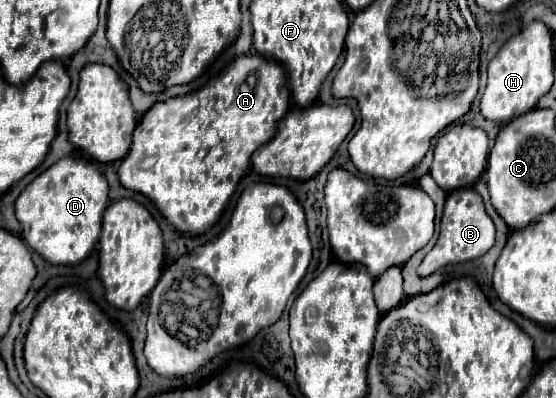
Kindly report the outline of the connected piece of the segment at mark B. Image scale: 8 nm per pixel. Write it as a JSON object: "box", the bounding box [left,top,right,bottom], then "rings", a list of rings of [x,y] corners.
{"box":[418,187,494,277],"rings":[[[470,187],[456,189],[456,191],[448,193],[448,197],[446,197],[438,241],[436,241],[434,249],[420,263],[418,275],[428,277],[434,271],[442,269],[444,265],[456,265],[456,263],[464,263],[464,261],[470,261],[470,259],[478,259],[492,245],[494,245],[494,223],[488,217],[488,213],[484,211],[482,197]]]}

